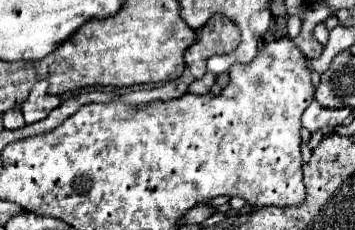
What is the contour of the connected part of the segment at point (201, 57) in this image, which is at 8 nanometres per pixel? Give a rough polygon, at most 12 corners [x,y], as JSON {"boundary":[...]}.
{"boundary":[[210,18],[184,60],[194,74],[206,74],[206,60],[230,54],[240,28],[230,18]]}

